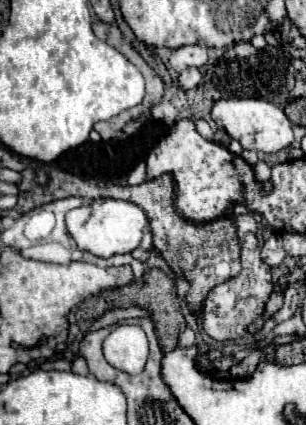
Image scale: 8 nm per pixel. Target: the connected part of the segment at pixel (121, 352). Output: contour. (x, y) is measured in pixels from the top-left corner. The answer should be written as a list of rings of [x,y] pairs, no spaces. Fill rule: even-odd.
[[[122,324],[104,340],[104,356],[109,364],[128,374],[139,374],[149,357],[149,344],[138,325]]]

